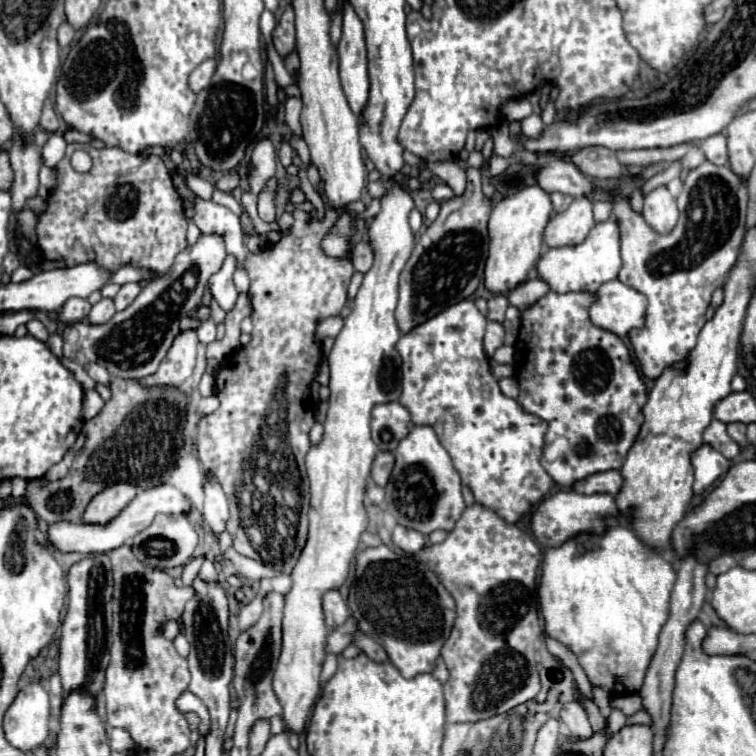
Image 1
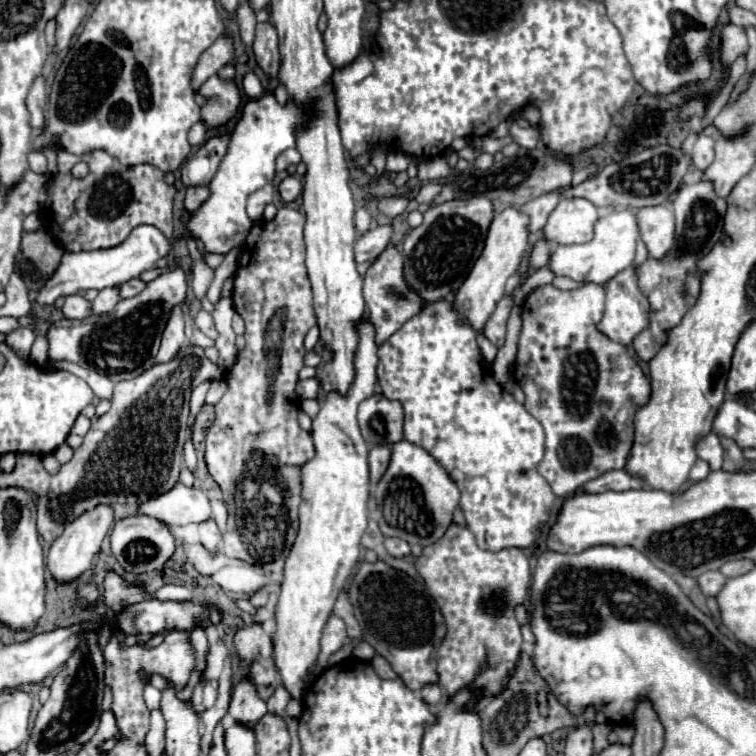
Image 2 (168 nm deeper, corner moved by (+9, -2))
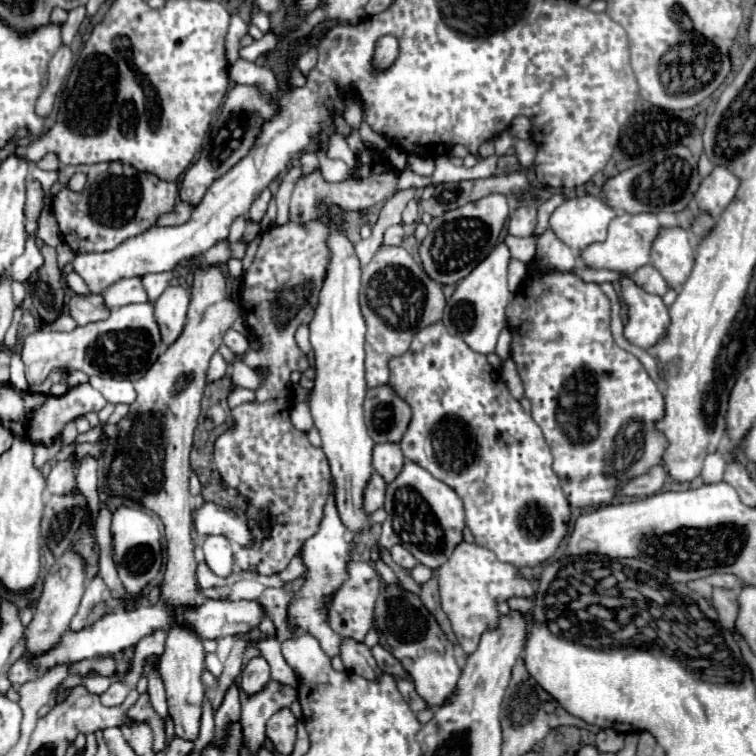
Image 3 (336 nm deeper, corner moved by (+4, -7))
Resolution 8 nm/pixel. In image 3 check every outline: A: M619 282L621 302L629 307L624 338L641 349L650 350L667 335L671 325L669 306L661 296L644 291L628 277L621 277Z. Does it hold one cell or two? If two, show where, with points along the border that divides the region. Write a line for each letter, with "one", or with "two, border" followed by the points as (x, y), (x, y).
A: one

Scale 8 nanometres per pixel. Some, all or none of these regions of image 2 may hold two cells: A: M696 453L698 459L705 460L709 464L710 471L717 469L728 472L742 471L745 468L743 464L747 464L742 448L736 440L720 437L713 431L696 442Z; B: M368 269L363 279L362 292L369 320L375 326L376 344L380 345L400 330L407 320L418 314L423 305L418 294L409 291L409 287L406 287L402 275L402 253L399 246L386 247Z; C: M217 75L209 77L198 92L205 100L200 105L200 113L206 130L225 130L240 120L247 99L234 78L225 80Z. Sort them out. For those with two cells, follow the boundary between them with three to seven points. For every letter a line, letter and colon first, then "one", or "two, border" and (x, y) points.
A: two, border (720, 437), (720, 444), (723, 450), (722, 468)
B: one
C: one

